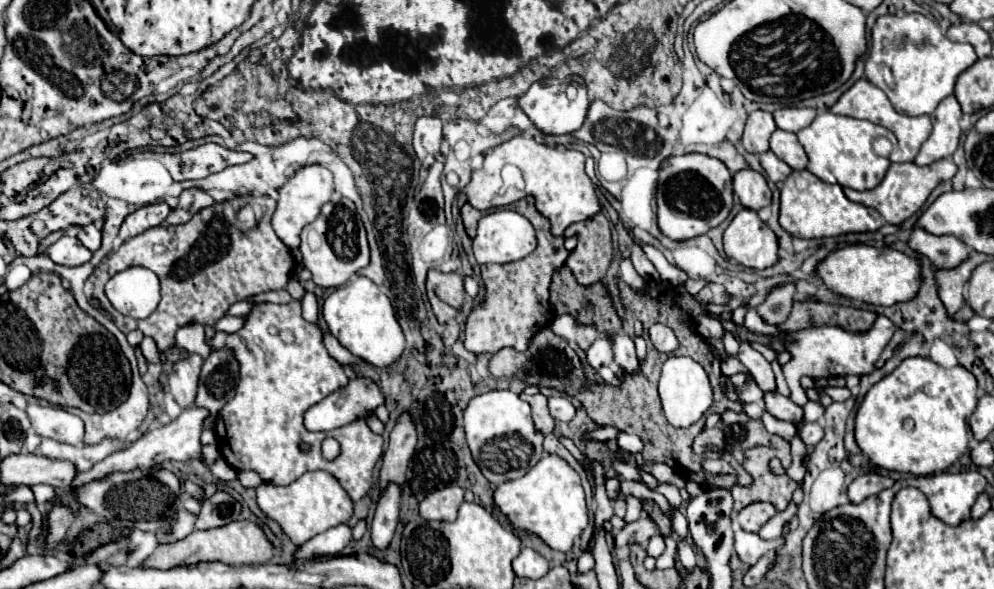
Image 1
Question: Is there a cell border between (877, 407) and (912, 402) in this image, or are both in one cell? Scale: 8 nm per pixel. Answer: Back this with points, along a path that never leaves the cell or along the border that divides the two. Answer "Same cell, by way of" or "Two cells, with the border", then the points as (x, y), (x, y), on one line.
Same cell, by way of (889, 406)

